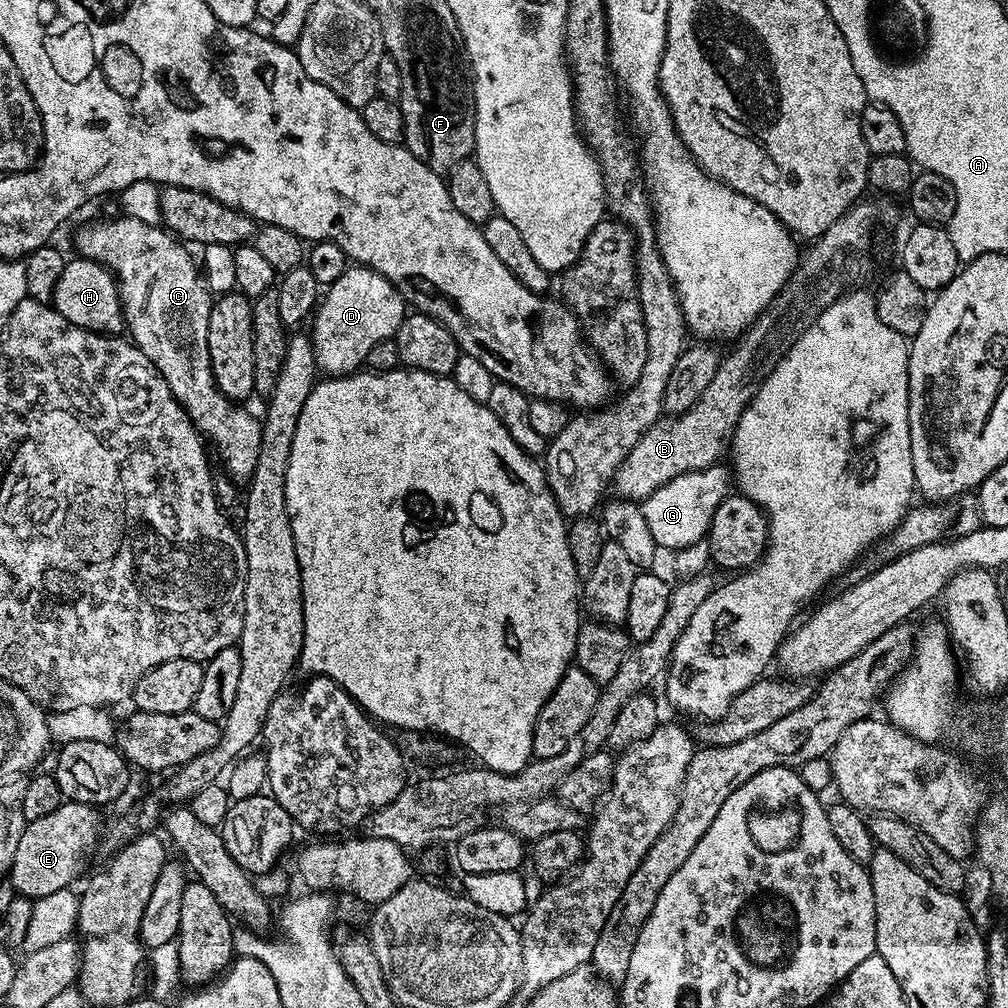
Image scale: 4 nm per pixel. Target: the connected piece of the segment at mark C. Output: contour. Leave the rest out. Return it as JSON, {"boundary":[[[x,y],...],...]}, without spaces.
{"boundary":[[[123,214],[117,215],[117,220],[96,220],[93,224],[84,224],[76,232],[76,248],[81,257],[86,260],[93,260],[99,264],[103,264],[113,276],[116,277],[116,288],[120,292],[120,305],[124,307],[124,322],[126,325],[127,335],[133,344],[142,350],[142,354],[146,354],[146,358],[150,358],[150,362],[154,362],[154,366],[162,374],[162,378],[166,382],[166,386],[170,386],[170,390],[174,394],[174,398],[184,407],[185,414],[192,419],[192,424],[200,433],[201,437],[209,445],[216,447],[216,452],[220,455],[220,460],[224,463],[224,468],[229,477],[236,482],[247,482],[254,474],[254,468],[258,466],[258,452],[260,443],[262,442],[262,430],[260,429],[261,421],[256,420],[250,413],[244,409],[239,403],[233,402],[227,396],[222,394],[222,390],[218,390],[216,379],[212,376],[212,367],[210,366],[210,354],[208,353],[208,319],[210,318],[210,310],[212,309],[213,293],[209,292],[207,284],[204,282],[201,269],[192,261],[192,256],[187,252],[189,249],[171,232],[163,227],[147,224],[146,222],[138,222],[134,218]]]}

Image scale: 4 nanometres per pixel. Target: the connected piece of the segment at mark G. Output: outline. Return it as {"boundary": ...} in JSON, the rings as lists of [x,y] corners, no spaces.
{"boundary":[[[722,462],[700,471],[688,471],[660,486],[641,503],[643,517],[646,518],[646,524],[656,546],[662,550],[666,548],[669,552],[675,552],[705,539],[709,524],[713,520],[714,510],[730,494],[731,486],[731,471]]]}

